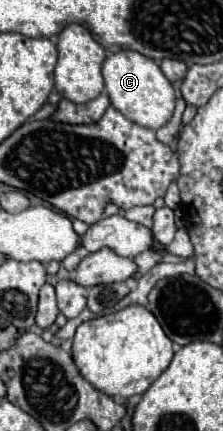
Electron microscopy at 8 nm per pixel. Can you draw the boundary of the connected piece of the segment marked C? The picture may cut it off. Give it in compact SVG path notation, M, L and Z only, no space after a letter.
M120 51L110 55L102 63L102 77L106 83L106 93L110 97L112 107L116 107L130 121L156 131L162 127L174 111L174 89L170 81L160 71L158 63L136 53L136 51Z

